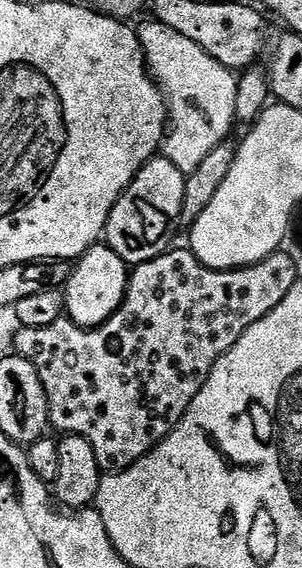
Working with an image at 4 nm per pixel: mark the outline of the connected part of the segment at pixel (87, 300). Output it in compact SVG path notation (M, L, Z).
M106 243L94 245L74 262L71 278L68 279L66 316L82 329L96 329L107 322L121 307L129 284L129 266Z

